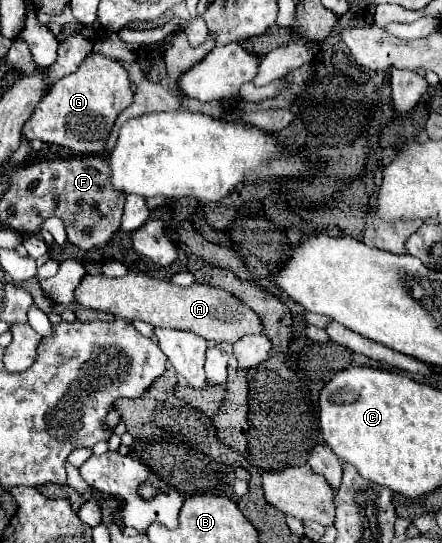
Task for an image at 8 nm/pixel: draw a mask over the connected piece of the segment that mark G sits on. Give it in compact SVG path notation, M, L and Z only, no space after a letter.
M88 54L74 74L58 80L44 94L34 114L24 124L22 134L30 140L38 138L82 154L102 152L116 116L132 104L132 96L128 74L120 62L100 54Z

